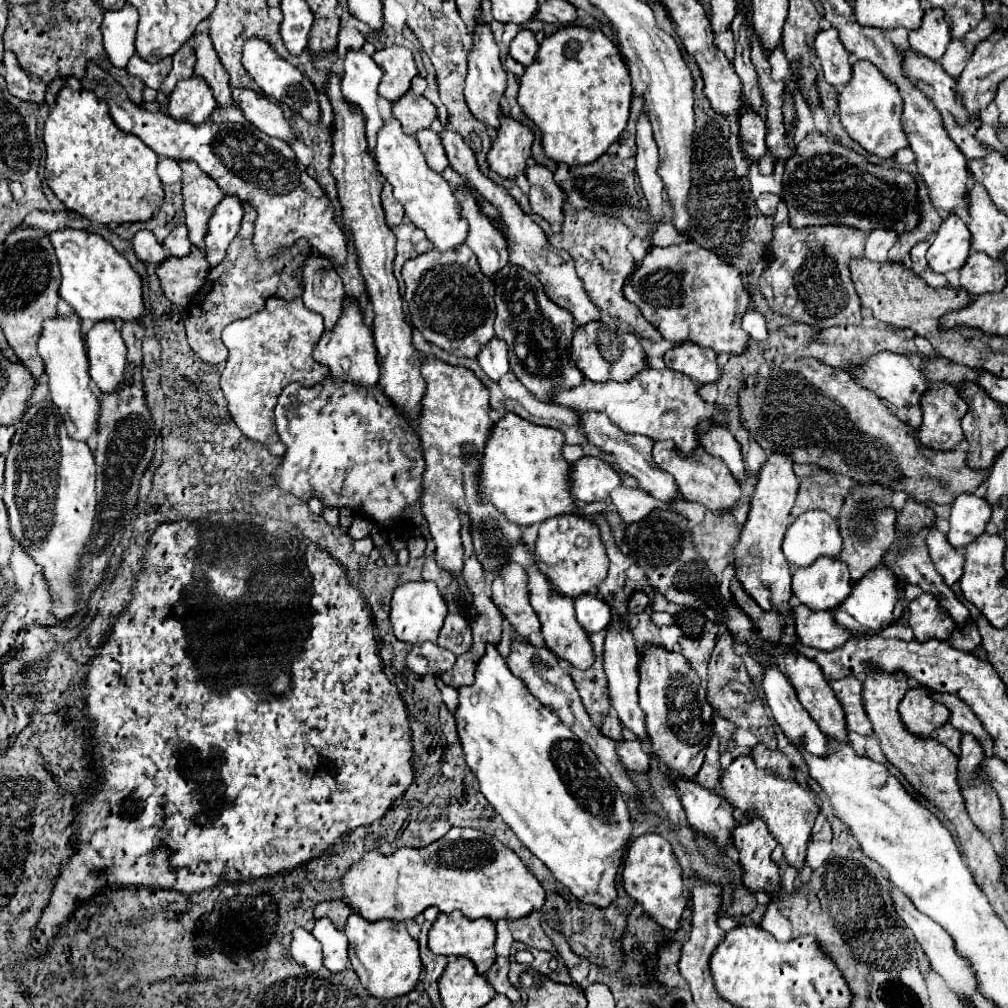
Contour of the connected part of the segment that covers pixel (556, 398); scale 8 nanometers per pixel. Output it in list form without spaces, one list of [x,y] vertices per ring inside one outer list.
[[[648,368],[644,370],[644,374],[632,378],[632,382],[596,384],[584,380],[576,388],[556,388],[550,398],[550,404],[564,406],[576,412],[588,412],[588,410],[606,412],[608,418],[626,433],[642,434],[652,440],[670,438],[676,442],[676,448],[680,448],[680,452],[692,454],[700,444],[696,434],[696,424],[702,420],[720,420],[724,416],[724,410],[716,404],[714,406],[706,404],[696,388],[698,386],[680,372],[674,372],[670,368],[666,370]]]

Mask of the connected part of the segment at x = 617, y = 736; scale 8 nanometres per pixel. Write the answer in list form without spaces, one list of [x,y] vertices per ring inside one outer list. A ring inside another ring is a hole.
[[[606,716],[604,724],[602,724],[602,734],[608,736],[608,738],[612,738],[614,742],[622,742],[624,740],[622,726],[620,726],[620,722],[618,722],[616,716]]]

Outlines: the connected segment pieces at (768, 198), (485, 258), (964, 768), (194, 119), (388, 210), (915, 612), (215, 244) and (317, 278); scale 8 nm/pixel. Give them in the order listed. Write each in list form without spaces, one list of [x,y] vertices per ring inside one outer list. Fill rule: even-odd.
[[[762,194],[758,200],[756,200],[756,206],[762,214],[766,216],[774,216],[776,214],[776,206],[778,206],[780,198],[776,194]]]
[[[458,190],[456,198],[462,204],[462,212],[470,224],[466,244],[476,254],[482,274],[494,280],[494,276],[508,264],[506,238],[492,226],[492,222],[484,220],[480,210],[476,210],[476,200],[470,190]]]
[[[962,734],[960,748],[962,748],[962,754],[960,754],[960,762],[958,762],[958,782],[960,782],[966,812],[968,812],[970,820],[978,826],[978,830],[982,830],[982,834],[992,842],[992,846],[996,846],[996,852],[1000,854],[1002,852],[1002,820],[1000,820],[1002,808],[1000,808],[1000,800],[998,800],[994,788],[990,786],[986,774],[980,774],[986,752],[972,734]]]
[[[192,76],[188,80],[180,80],[176,90],[170,94],[168,114],[172,118],[182,118],[192,124],[202,124],[210,118],[216,108],[216,100],[212,88],[200,76]]]
[[[384,182],[384,186],[382,186],[382,208],[384,208],[386,222],[390,228],[394,228],[402,222],[404,208],[400,206],[400,202],[396,202],[396,198],[392,194],[392,186],[388,182]]]
[[[920,594],[918,598],[914,598],[908,606],[908,612],[908,624],[918,642],[926,642],[932,638],[948,640],[952,630],[956,628],[952,616],[938,604],[932,594]]]
[[[224,196],[222,202],[214,208],[210,220],[208,220],[208,232],[206,232],[206,258],[210,266],[218,266],[224,260],[226,248],[232,242],[232,238],[240,230],[242,220],[242,206],[236,196]]]
[[[312,254],[306,260],[302,282],[304,282],[304,294],[302,294],[304,304],[310,310],[322,314],[324,330],[332,330],[338,318],[342,316],[346,300],[342,280],[334,270],[334,262],[322,258],[320,254]]]

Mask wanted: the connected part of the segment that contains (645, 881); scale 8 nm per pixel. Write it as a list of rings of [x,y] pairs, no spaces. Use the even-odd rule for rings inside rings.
[[[644,834],[636,838],[624,860],[622,882],[626,892],[644,906],[648,916],[652,916],[660,926],[668,930],[678,930],[680,916],[686,906],[686,896],[682,888],[682,868],[666,838],[658,834]]]

